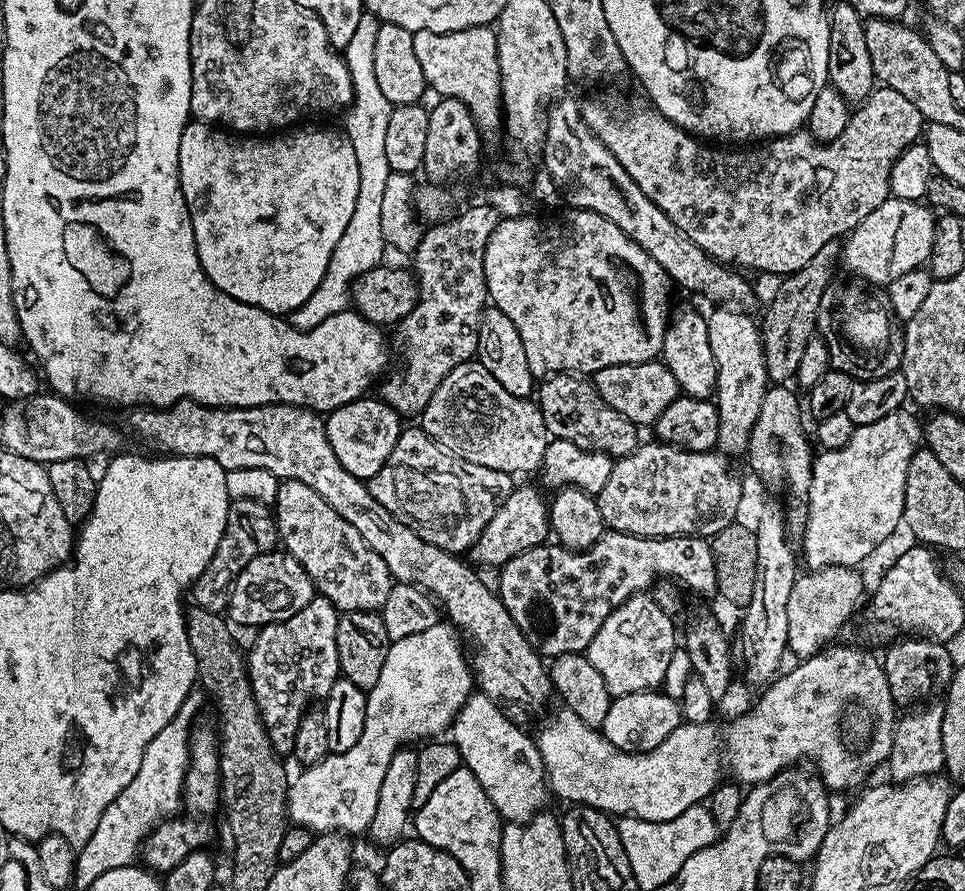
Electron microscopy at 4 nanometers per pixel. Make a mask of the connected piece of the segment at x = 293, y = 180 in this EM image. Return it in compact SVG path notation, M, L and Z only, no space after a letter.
M193 119L185 126L178 146L178 170L182 194L190 210L198 258L201 266L204 267L204 272L208 275L208 280L230 298L261 308L281 318L298 310L298 306L302 306L306 298L310 298L310 294L318 290L318 282L322 282L322 274L326 274L326 266L330 266L330 254L334 254L334 246L338 246L342 234L346 234L346 226L354 215L354 202L358 202L358 157L354 154L354 146L350 146L350 138L343 131L335 132L332 128L304 127L284 130L267 138L261 138L256 134L249 135L247 138L233 138L223 127Z

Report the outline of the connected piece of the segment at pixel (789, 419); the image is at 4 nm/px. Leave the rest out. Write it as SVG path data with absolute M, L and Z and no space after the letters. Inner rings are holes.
M772 386L762 398L762 408L758 410L758 420L750 430L750 442L746 460L752 463L756 476L766 483L784 479L788 492L792 496L807 497L812 477L812 461L814 459L813 445L810 436L804 433L802 416L802 400L795 396L797 393L788 386ZM808 440L809 444L808 445ZM812 447L812 448L811 448Z

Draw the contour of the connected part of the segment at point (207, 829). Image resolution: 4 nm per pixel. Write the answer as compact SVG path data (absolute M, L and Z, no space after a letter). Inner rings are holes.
M208 728L191 729L188 741L188 773L184 779L184 798L182 801L183 814L177 814L160 824L155 828L142 845L142 860L151 871L157 874L166 874L174 866L178 866L182 862L182 858L186 858L191 852L199 852L209 847L208 843L214 840L214 824L207 820L204 816L212 816L222 804L222 793L220 790L220 749L218 747L218 736L215 731L212 732Z

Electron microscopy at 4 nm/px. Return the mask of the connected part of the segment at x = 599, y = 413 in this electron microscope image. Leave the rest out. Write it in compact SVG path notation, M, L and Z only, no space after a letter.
M553 374L539 385L538 407L549 437L574 442L582 450L601 452L613 458L628 456L641 443L637 425L631 424L614 406L606 406L595 383L580 374Z

